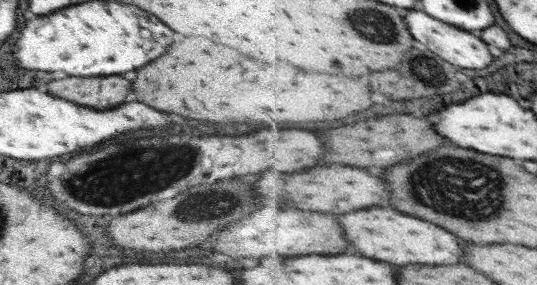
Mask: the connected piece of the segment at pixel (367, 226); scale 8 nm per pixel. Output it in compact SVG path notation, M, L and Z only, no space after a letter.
M370 207L370 209L360 209L346 213L338 217L342 221L342 227L346 229L346 237L350 237L350 243L354 249L358 249L364 257L374 257L386 263L394 265L408 265L408 263L428 263L428 265L450 265L462 261L462 247L464 241L458 239L454 233L404 215L392 207Z

